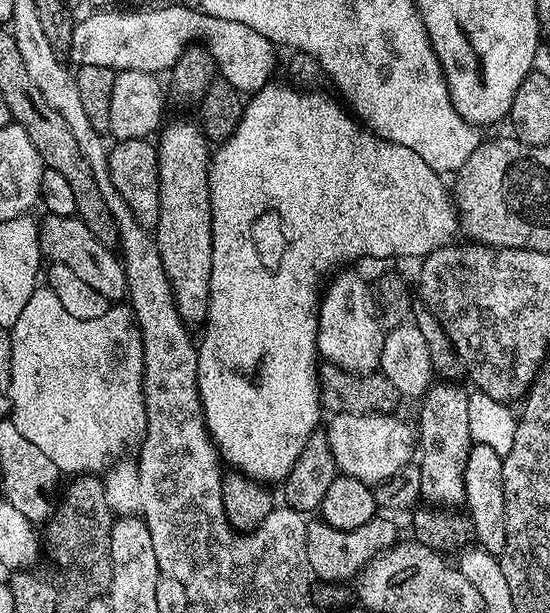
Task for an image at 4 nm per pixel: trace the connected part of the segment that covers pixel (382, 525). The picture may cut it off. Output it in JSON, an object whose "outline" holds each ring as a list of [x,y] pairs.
{"outline":[[[377,514],[373,520],[358,526],[358,530],[334,530],[326,521],[312,518],[307,521],[306,556],[313,577],[316,580],[351,581],[359,576],[362,569],[373,560],[377,554],[397,543],[396,528],[383,515]]]}

